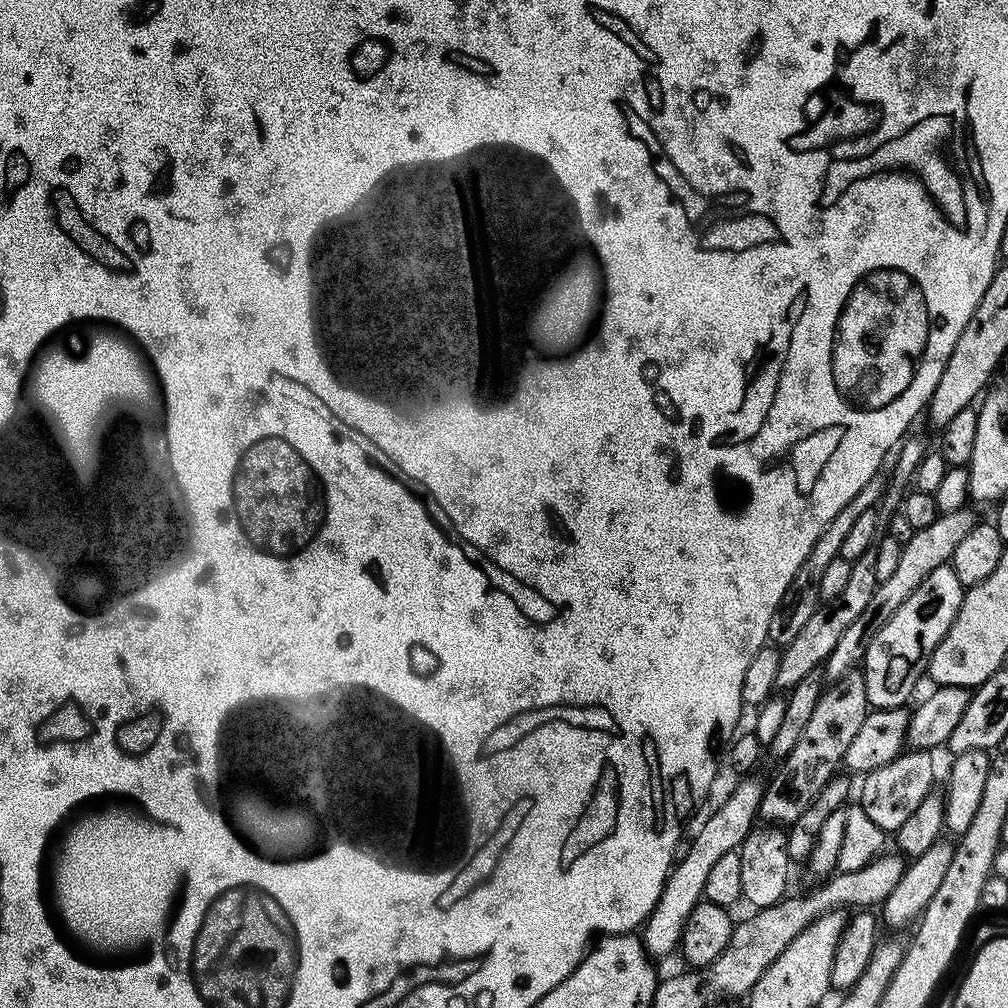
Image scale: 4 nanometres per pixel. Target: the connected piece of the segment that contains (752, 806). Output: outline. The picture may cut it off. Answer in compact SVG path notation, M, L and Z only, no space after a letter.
M744 778L739 781L740 785L717 806L716 812L705 818L704 825L697 830L696 837L688 848L688 853L675 861L668 880L664 883L660 900L642 928L643 944L653 957L677 951L686 922L694 906L699 904L703 897L710 869L718 863L718 858L722 858L722 854L737 851L757 823L756 816L758 817L760 812L760 799L764 797L766 784L763 779L752 779Z

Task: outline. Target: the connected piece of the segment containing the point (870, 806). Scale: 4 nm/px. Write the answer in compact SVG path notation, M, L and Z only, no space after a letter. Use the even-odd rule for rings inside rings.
M908 750L899 755L896 760L888 765L874 769L863 777L864 785L860 788L858 803L866 810L870 822L878 826L886 834L895 833L918 810L918 802L926 798L926 794L933 791L932 784L932 760L927 751Z

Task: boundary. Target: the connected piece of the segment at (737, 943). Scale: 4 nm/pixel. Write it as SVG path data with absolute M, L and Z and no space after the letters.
M888 855L877 856L875 860L862 866L862 870L837 871L831 878L821 883L825 884L817 892L812 892L809 896L789 895L774 905L759 909L754 918L735 925L730 934L730 942L726 942L726 950L722 950L722 954L718 954L716 961L706 969L709 986L724 996L747 997L758 982L758 978L761 978L774 960L786 950L790 942L820 916L832 909L850 909L848 906L852 907L852 910L868 910L873 907L871 904L883 905L890 890L898 886L898 878L902 878L906 867L903 855L900 855L901 857Z

